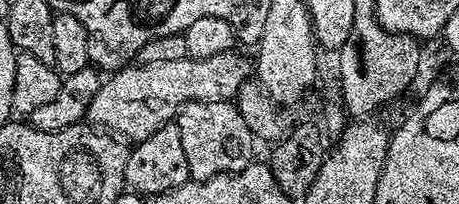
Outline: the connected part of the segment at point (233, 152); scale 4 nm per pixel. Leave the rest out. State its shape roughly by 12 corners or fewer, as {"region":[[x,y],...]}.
{"region":[[230,100],[190,101],[173,124],[194,180],[232,172],[249,130]]}

